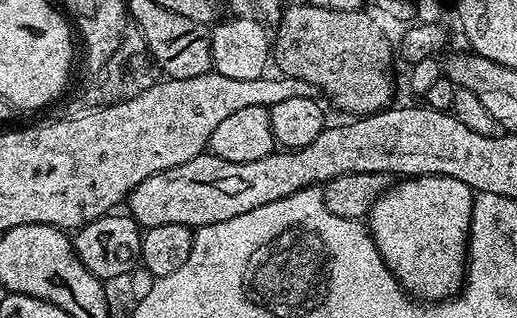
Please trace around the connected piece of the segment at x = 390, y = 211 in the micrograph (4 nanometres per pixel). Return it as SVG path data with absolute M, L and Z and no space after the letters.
M428 174L426 178L409 178L399 180L395 187L392 185L383 191L370 208L370 213L365 218L365 225L371 232L371 239L377 244L377 252L381 252L383 263L391 269L393 276L403 285L403 289L416 300L442 300L459 293L464 277L467 273L467 240L471 237L471 204L473 192L461 180L449 176L437 176Z

